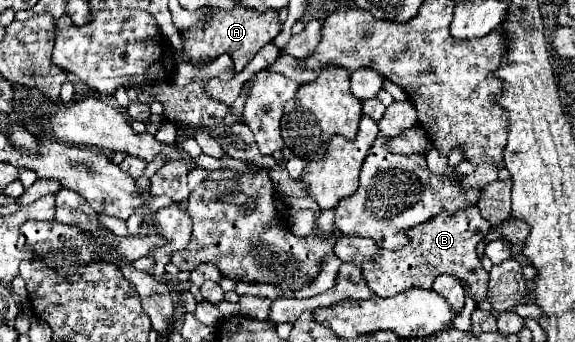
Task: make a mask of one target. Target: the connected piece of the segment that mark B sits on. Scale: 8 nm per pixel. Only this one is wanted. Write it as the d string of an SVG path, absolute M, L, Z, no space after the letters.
M467 207L455 215L449 215L443 211L441 215L429 219L429 223L421 223L421 225L413 227L407 233L409 243L405 247L401 247L399 251L383 249L381 255L377 255L377 259L373 263L365 261L361 273L367 281L367 285L379 297L393 297L393 295L399 295L399 293L415 289L415 287L431 289L437 275L451 273L459 281L467 283L469 293L475 301L481 301L487 295L489 273L483 269L481 259L475 253L475 247L489 233L489 229L491 229L491 225L481 217L477 207Z

